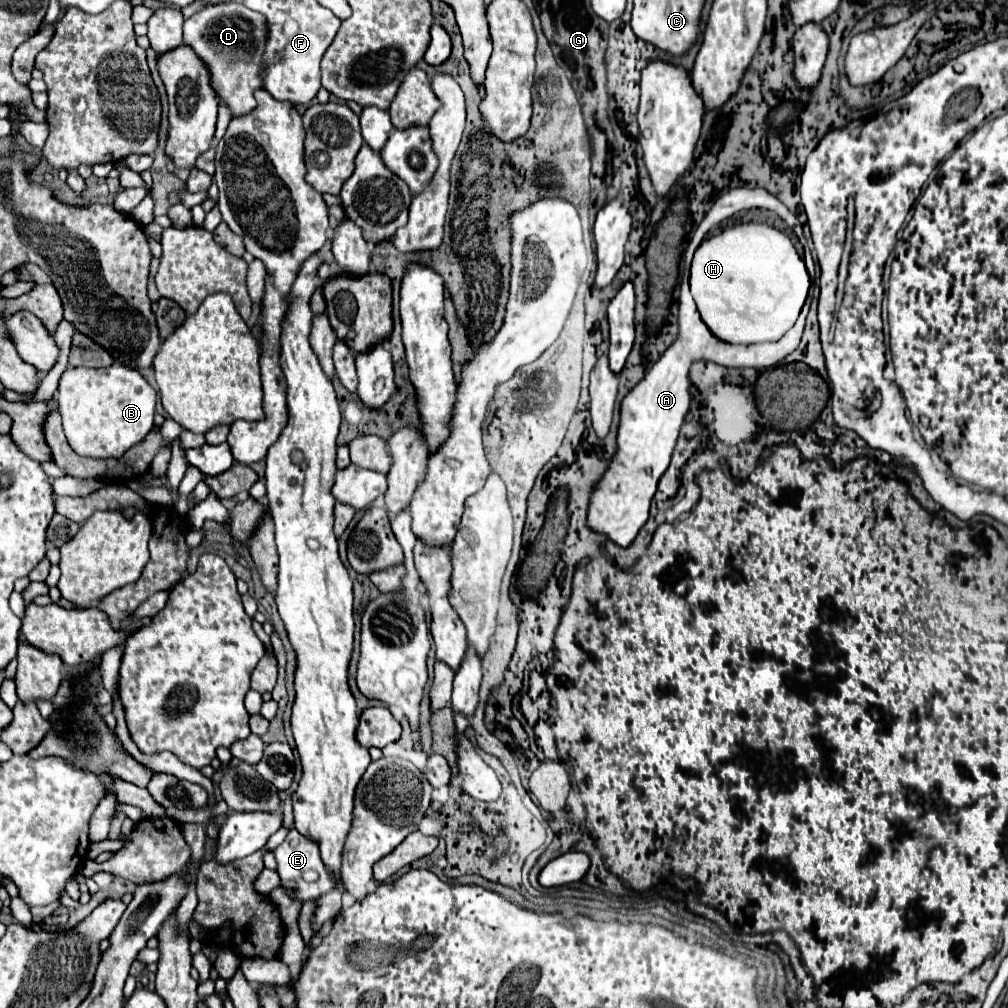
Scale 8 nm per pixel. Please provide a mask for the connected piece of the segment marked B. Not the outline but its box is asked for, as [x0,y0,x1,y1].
[57,363,157,457]

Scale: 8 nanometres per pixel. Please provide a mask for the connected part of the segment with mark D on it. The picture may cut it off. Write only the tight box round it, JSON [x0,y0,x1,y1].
[183,1,265,115]

